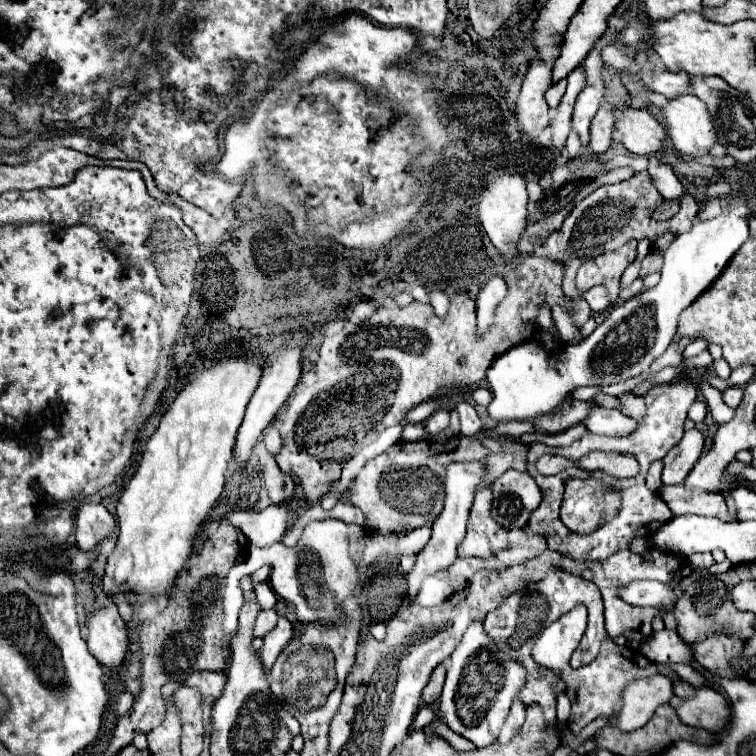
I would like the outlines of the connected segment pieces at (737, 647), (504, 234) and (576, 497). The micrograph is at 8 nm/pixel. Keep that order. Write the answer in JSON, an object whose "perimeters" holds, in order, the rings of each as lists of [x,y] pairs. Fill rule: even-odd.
{"perimeters":[[[[724,633],[710,635],[710,639],[704,639],[700,643],[690,645],[696,661],[700,661],[708,671],[720,675],[720,677],[738,677],[730,665],[732,657],[740,657],[744,643],[736,637],[728,637]]],[[[502,175],[494,177],[486,183],[486,189],[480,193],[480,207],[478,215],[484,225],[484,231],[488,233],[494,247],[500,251],[500,255],[512,263],[518,257],[518,241],[526,229],[528,219],[528,193],[526,193],[526,181],[520,175]]],[[[568,479],[560,507],[560,521],[574,533],[592,533],[606,517],[614,517],[618,513],[620,501],[620,491],[606,487],[600,479]]]]}

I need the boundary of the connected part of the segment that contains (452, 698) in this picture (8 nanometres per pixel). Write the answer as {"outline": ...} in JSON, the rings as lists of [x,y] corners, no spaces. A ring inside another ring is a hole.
{"outline":[[[472,623],[448,661],[444,689],[438,699],[442,723],[448,725],[454,733],[470,739],[476,747],[488,747],[496,741],[510,705],[524,685],[526,667],[518,659],[500,653],[496,643],[482,629],[482,623]]]}

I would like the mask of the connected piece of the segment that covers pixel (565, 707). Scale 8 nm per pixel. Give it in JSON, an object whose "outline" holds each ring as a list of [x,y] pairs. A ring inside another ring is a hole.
{"outline":[[[560,693],[556,701],[558,701],[558,705],[556,705],[556,711],[558,711],[558,721],[566,723],[566,721],[568,721],[568,715],[570,715],[570,699],[566,697],[566,693]]]}

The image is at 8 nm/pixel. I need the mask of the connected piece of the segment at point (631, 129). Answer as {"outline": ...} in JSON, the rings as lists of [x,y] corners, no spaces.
{"outline":[[[624,109],[616,113],[616,131],[622,135],[624,147],[634,155],[652,155],[666,147],[666,127],[646,109]]]}

